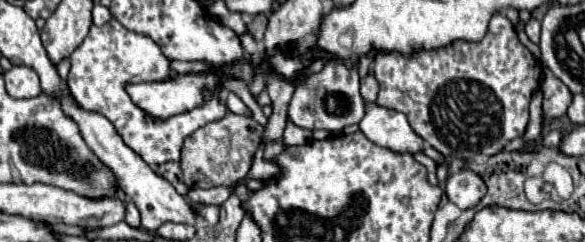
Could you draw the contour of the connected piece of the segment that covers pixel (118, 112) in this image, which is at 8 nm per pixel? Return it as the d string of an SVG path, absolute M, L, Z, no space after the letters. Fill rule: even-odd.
M114 18L104 26L92 26L84 42L72 52L72 68L70 68L70 92L76 102L92 112L106 116L124 142L140 154L140 158L148 164L164 164L168 160L180 160L180 148L186 136L194 130L202 128L208 122L220 120L226 114L226 104L214 92L206 92L206 102L192 112L184 112L172 116L170 120L154 120L146 116L138 106L132 104L130 96L126 94L126 84L132 82L150 82L150 80L168 80L172 74L170 60L160 52L158 44L146 36L136 32L128 32L122 24Z

